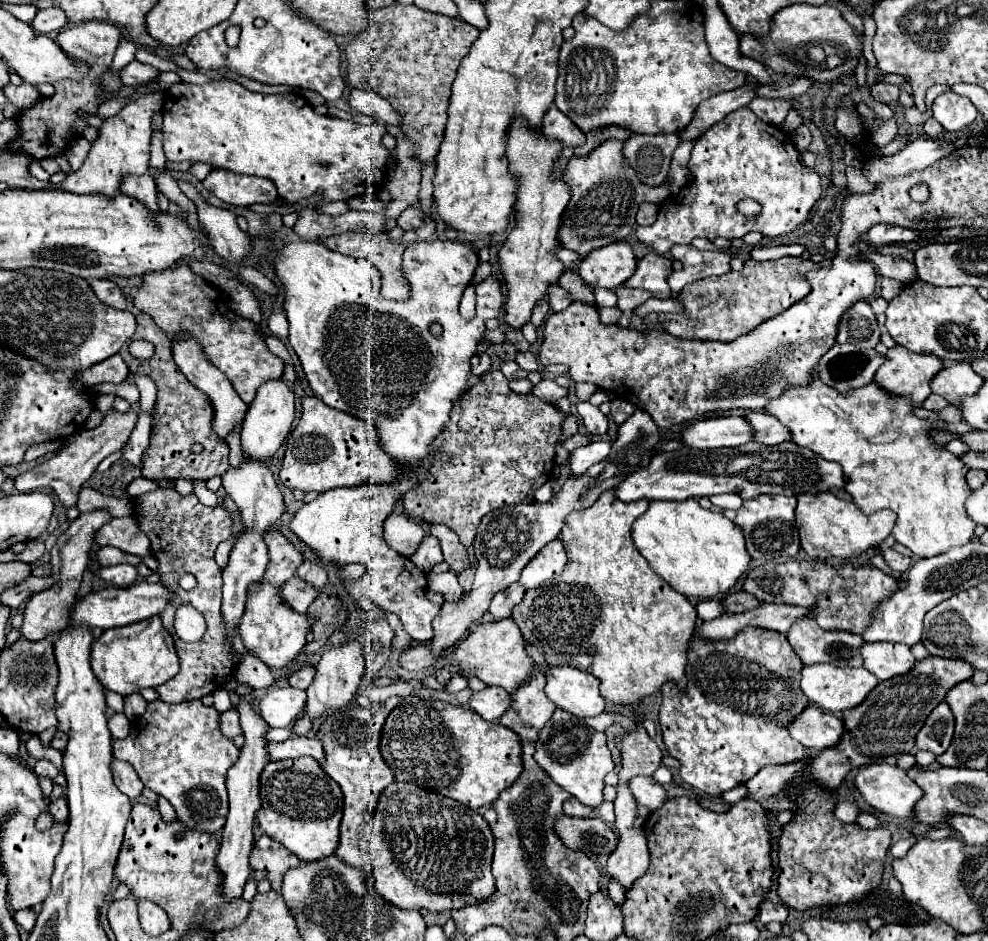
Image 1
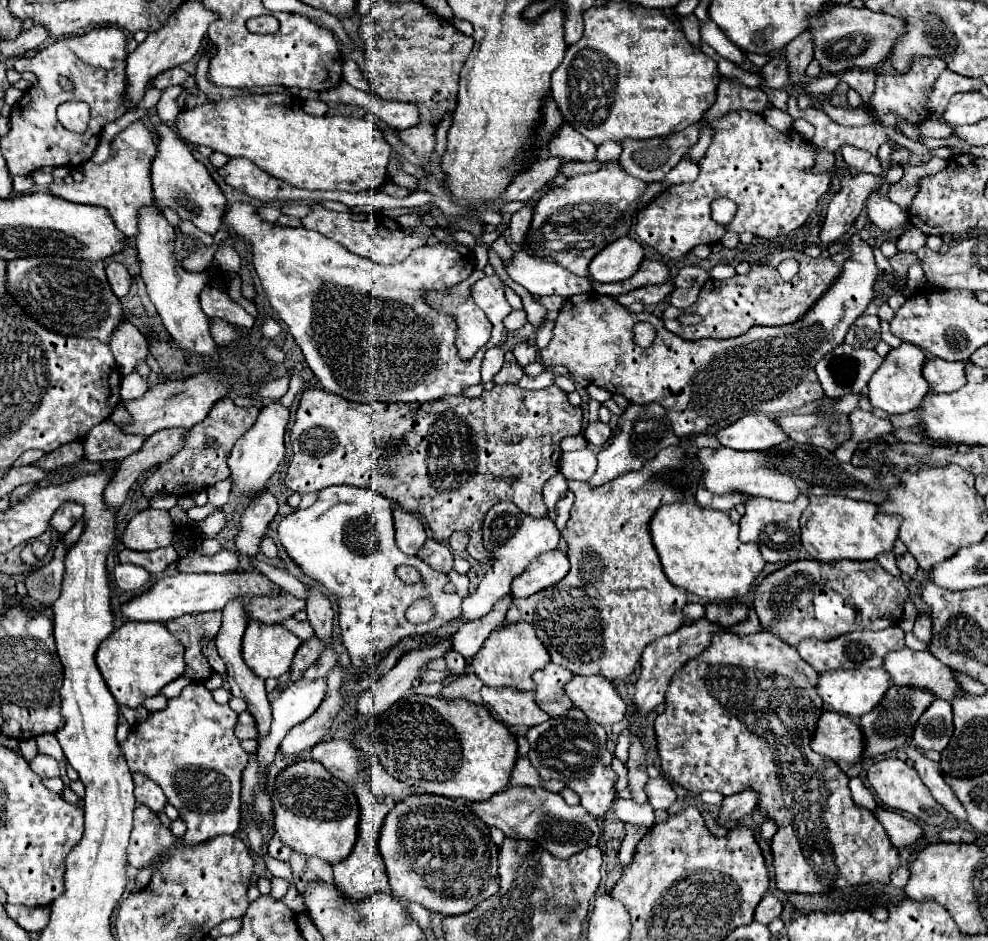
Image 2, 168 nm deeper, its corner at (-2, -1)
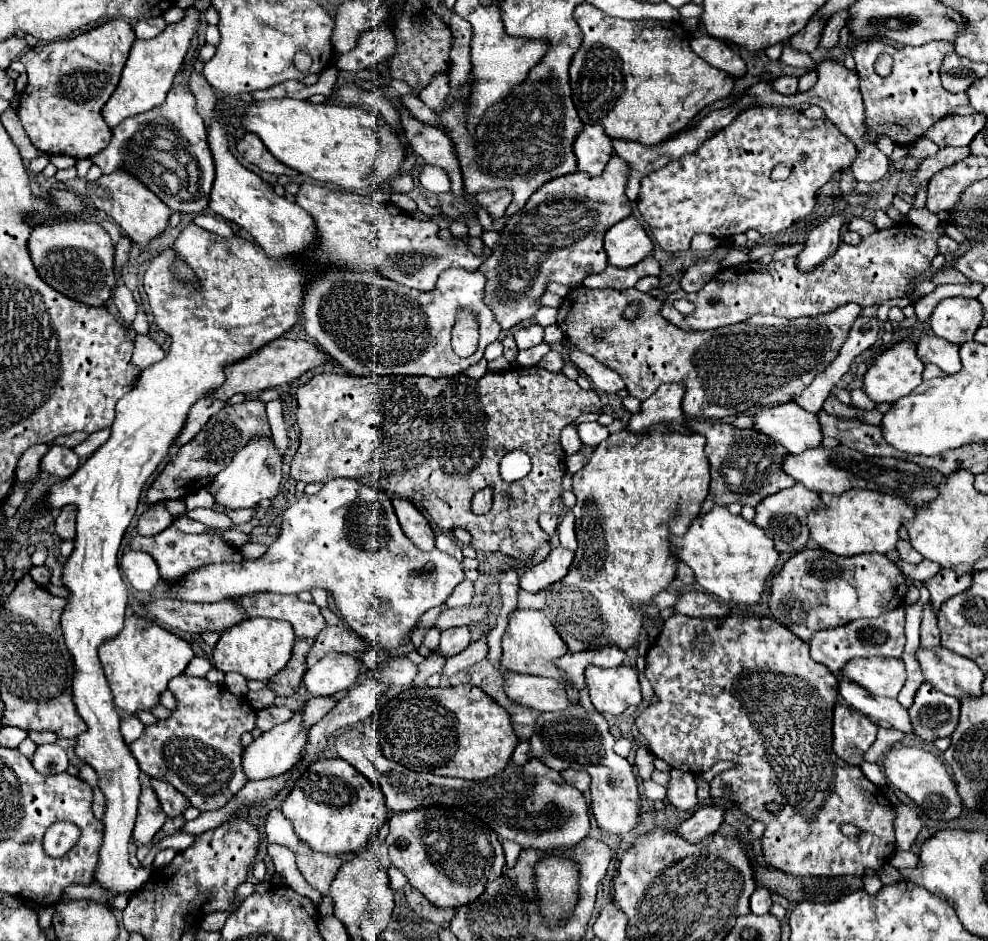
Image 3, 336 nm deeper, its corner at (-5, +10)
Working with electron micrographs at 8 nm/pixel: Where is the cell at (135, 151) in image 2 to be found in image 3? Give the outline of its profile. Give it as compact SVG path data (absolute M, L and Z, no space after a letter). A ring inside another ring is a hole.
M126 173L102 175L98 181L88 183L88 195L96 205L96 209L106 211L142 251L150 245L152 239L156 239L168 227L170 209L166 209L166 205L162 205L162 201L158 201L158 197L150 193L150 189L138 185L134 177L126 177Z

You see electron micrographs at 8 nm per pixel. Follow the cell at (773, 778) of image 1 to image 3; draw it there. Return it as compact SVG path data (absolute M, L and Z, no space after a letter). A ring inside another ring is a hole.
M704 805L690 819L682 821L674 829L674 833L678 833L680 837L684 837L690 843L698 843L706 835L712 835L722 825L722 821L724 821L724 809L720 805L716 805L716 807Z

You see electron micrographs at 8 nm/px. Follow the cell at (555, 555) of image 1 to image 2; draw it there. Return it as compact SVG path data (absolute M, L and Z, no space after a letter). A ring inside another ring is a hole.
M551 550L539 554L523 574L513 580L511 594L515 598L527 598L547 586L553 586L561 578L565 578L569 572L569 558L561 550Z

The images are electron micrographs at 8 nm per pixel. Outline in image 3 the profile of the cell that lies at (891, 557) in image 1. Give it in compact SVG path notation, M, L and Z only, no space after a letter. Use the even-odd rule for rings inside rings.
M898 541L898 553L900 553L900 559L902 561L908 561L908 563L920 563L922 561L922 555L910 545L910 541Z

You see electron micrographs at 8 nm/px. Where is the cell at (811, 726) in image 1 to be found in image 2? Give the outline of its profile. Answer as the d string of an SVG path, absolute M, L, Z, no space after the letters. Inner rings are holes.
M823 712L811 736L811 748L835 760L847 776L853 778L861 774L861 730L851 718L837 712Z

